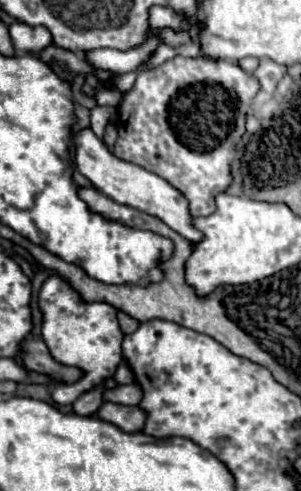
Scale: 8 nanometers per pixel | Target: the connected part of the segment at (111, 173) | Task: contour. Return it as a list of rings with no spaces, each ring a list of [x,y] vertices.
[[[79,129],[71,135],[71,141],[75,145],[75,167],[77,171],[87,177],[95,189],[103,195],[107,195],[109,199],[113,199],[119,205],[127,205],[133,207],[141,213],[153,215],[157,219],[161,219],[165,225],[169,225],[173,231],[177,231],[181,237],[189,239],[191,243],[201,241],[201,233],[191,227],[189,219],[189,209],[187,209],[187,199],[175,189],[171,187],[165,179],[161,179],[155,173],[145,171],[143,167],[137,167],[133,163],[125,163],[121,159],[117,159],[115,155],[111,155],[107,151],[107,147],[103,145],[103,141],[91,131],[91,129]]]

